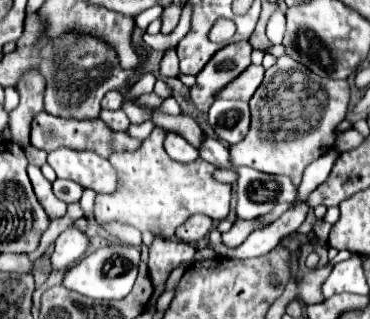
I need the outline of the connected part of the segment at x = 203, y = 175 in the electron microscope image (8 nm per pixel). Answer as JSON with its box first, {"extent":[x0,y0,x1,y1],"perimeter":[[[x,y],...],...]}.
{"extent":[94,128,232,238],"perimeter":[[[154,128],[140,150],[116,152],[108,158],[118,172],[118,188],[112,194],[96,196],[94,218],[100,226],[108,222],[122,222],[138,228],[140,232],[150,230],[154,236],[174,238],[176,228],[192,214],[206,214],[214,222],[220,222],[228,216],[232,186],[214,178],[218,168],[202,158],[196,158],[192,164],[180,164],[166,154],[162,142],[164,130]]]}

